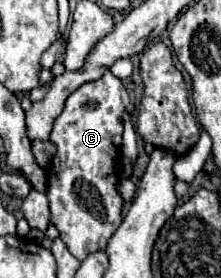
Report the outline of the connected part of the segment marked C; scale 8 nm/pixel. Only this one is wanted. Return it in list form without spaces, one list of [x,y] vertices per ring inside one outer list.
[[[106,72],[100,80],[88,82],[70,94],[62,114],[56,118],[54,128],[50,132],[50,140],[58,148],[58,152],[52,160],[52,166],[48,170],[50,220],[58,228],[60,238],[68,246],[70,254],[76,256],[78,260],[82,260],[88,254],[94,254],[98,250],[104,250],[108,244],[108,238],[116,232],[116,228],[122,222],[124,200],[116,192],[116,184],[118,184],[116,162],[120,156],[120,142],[122,142],[122,114],[124,114],[128,102],[130,102],[130,98],[128,98],[124,84],[116,76]]]

